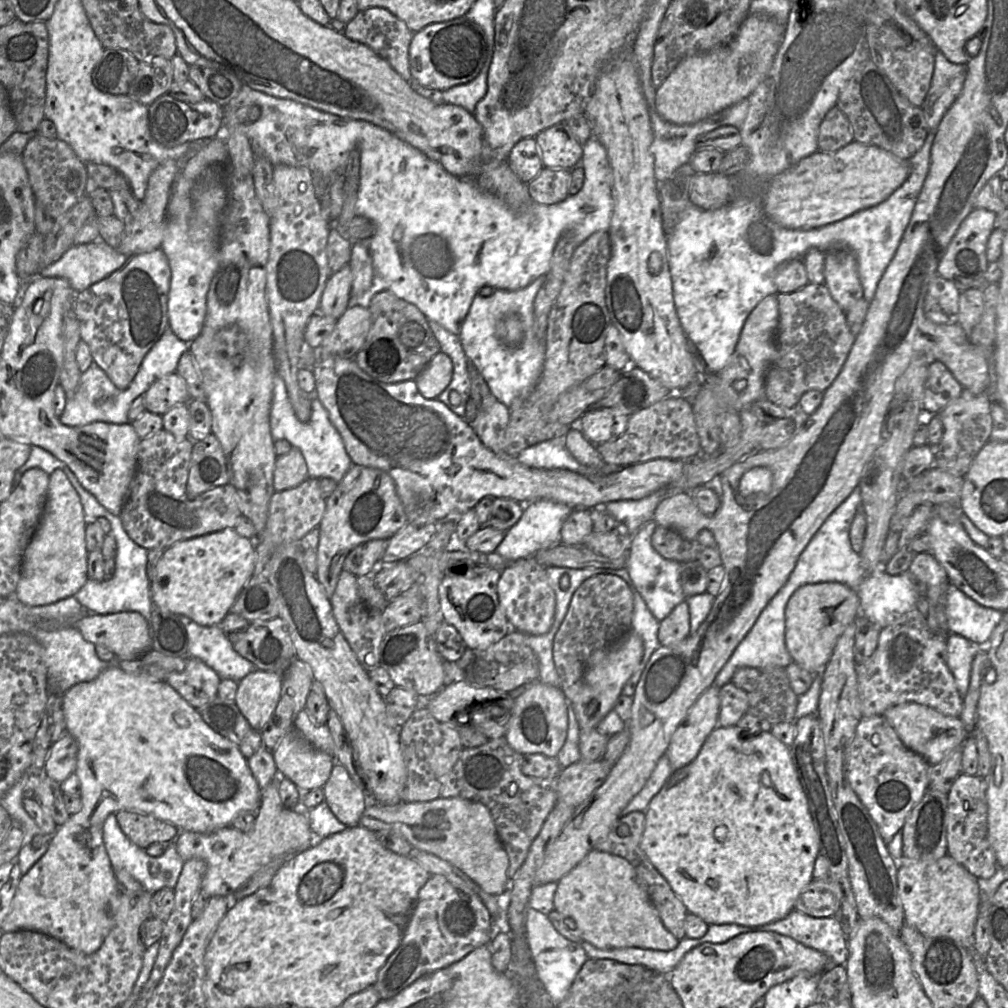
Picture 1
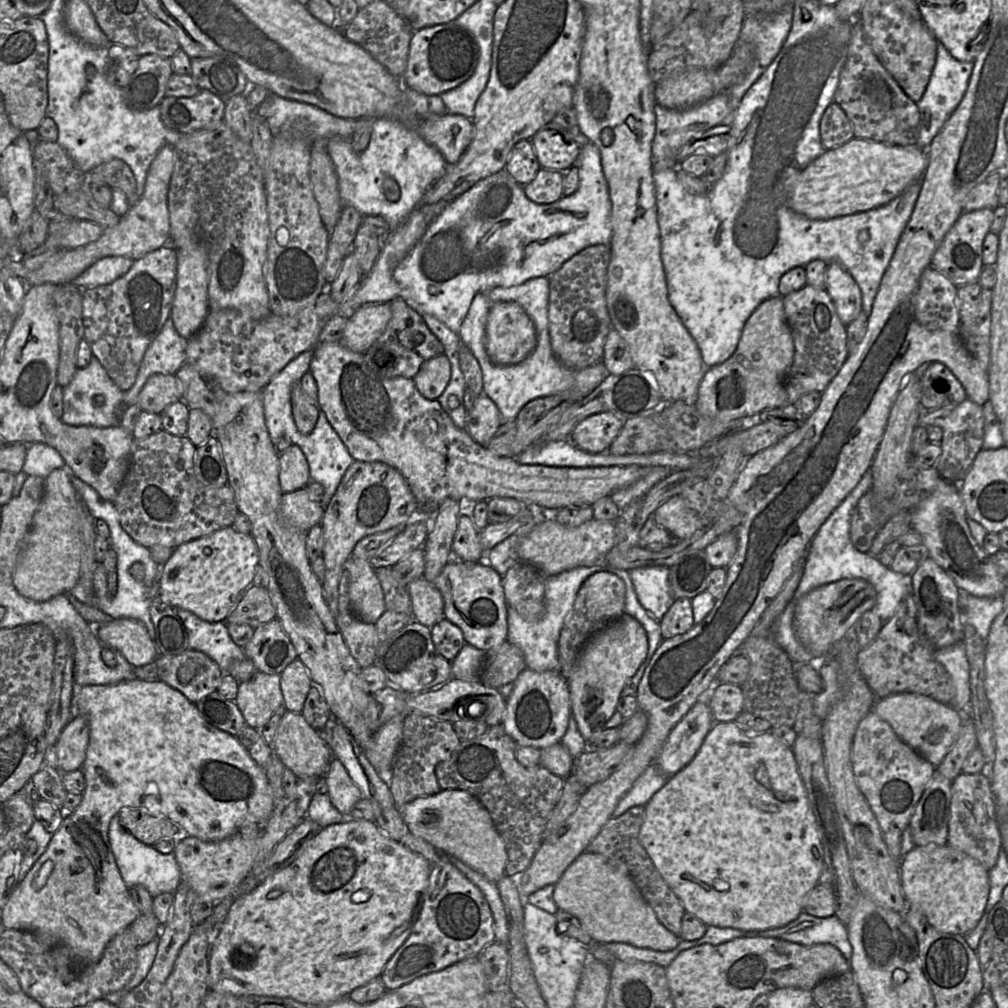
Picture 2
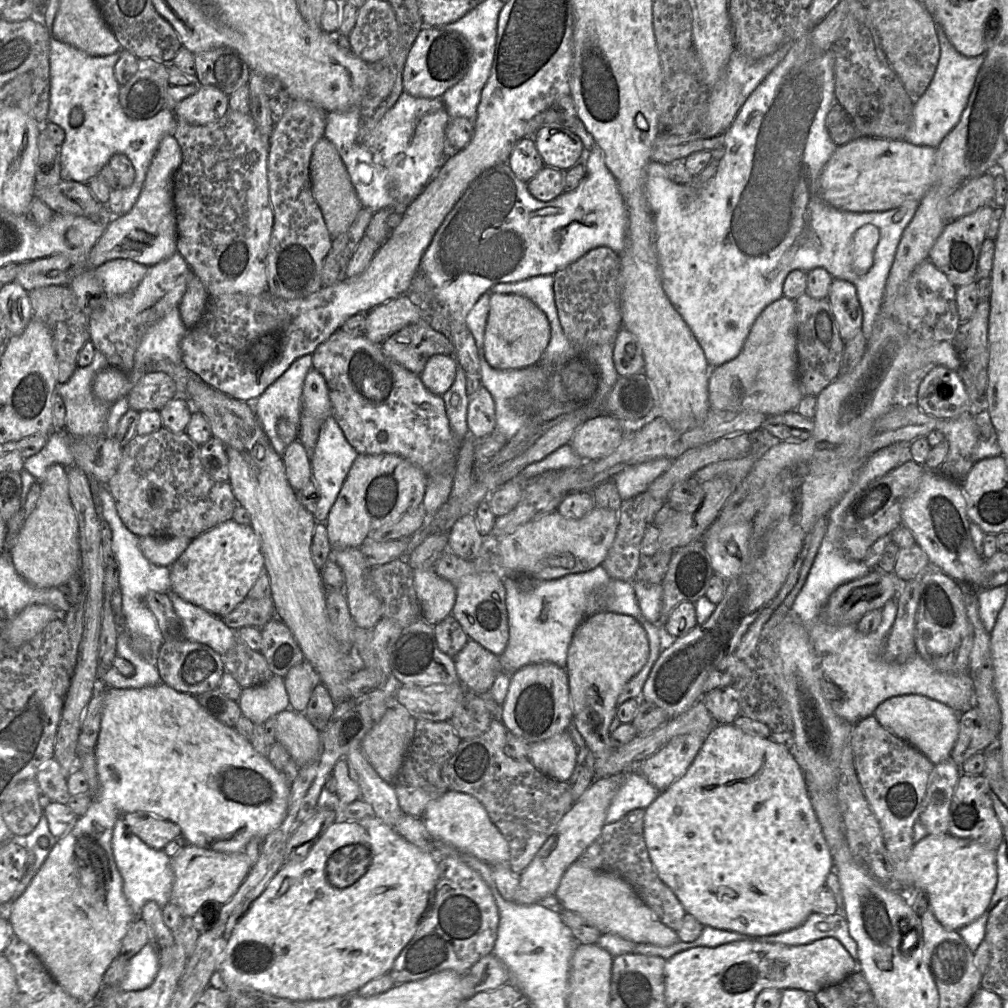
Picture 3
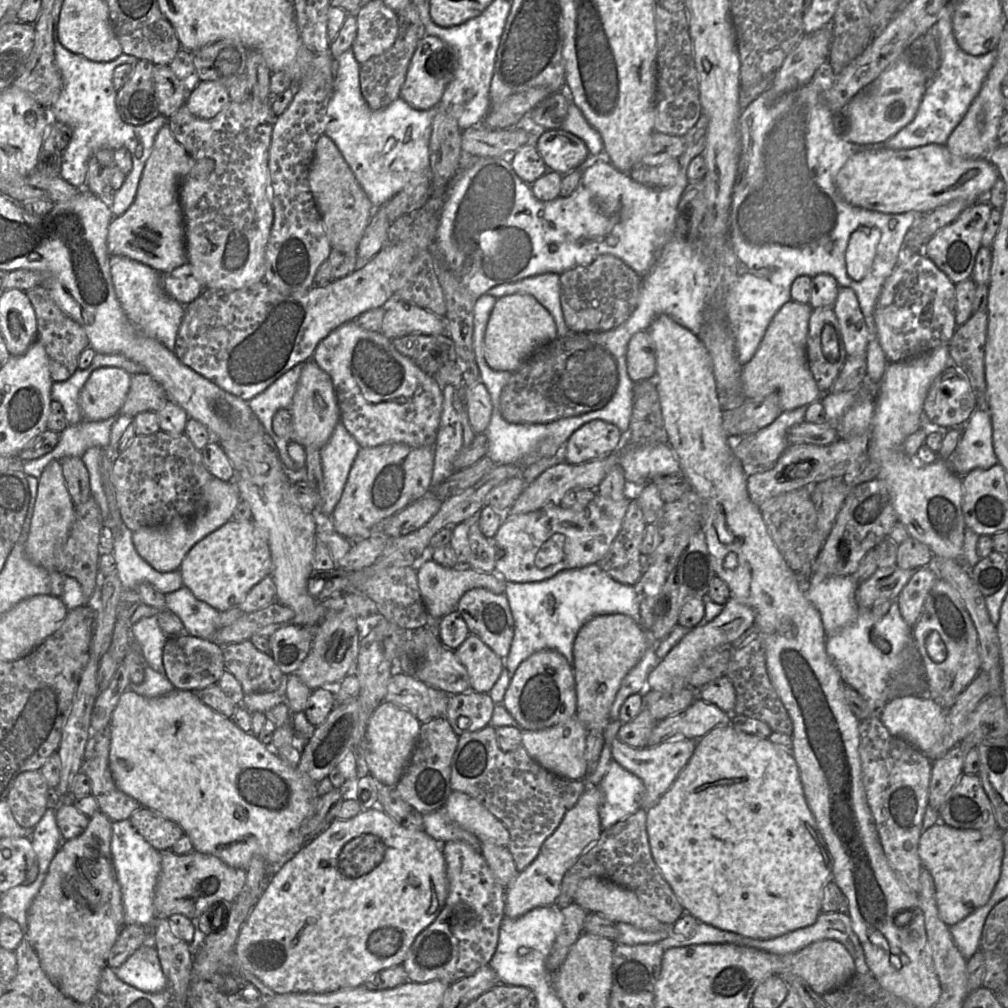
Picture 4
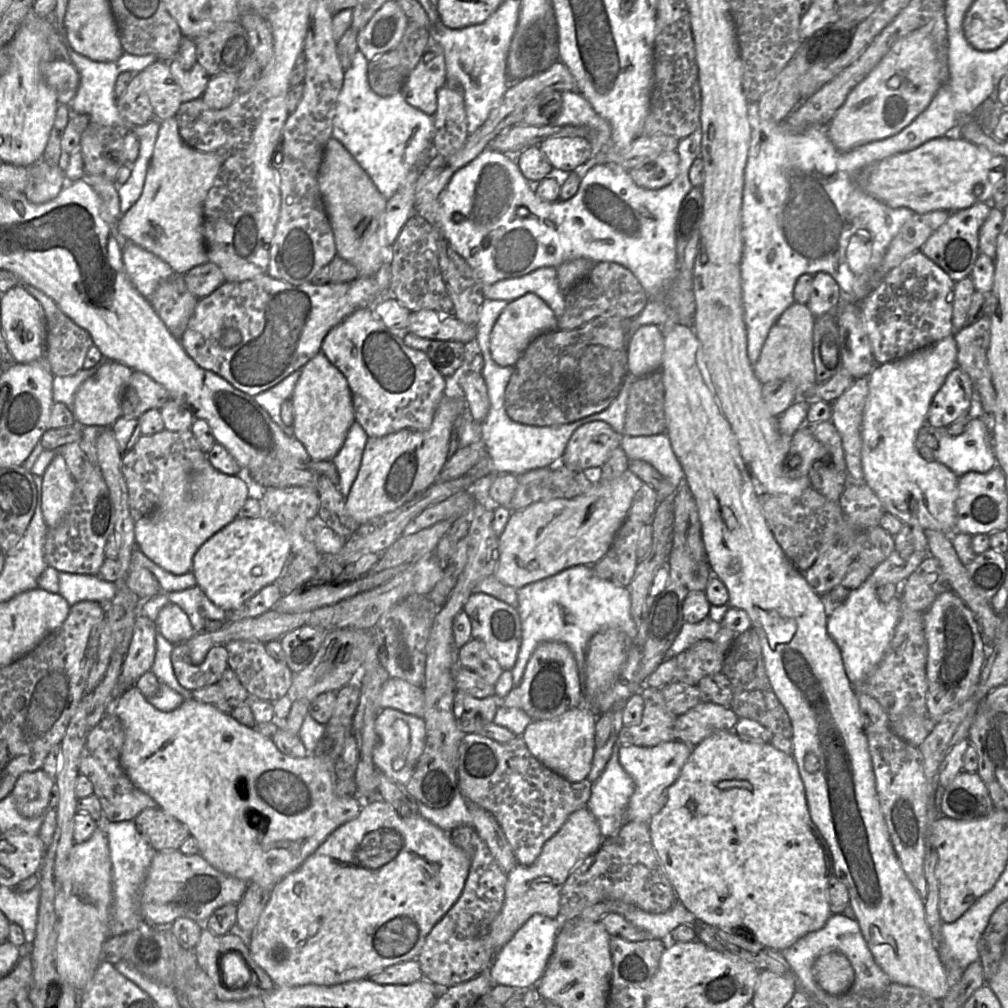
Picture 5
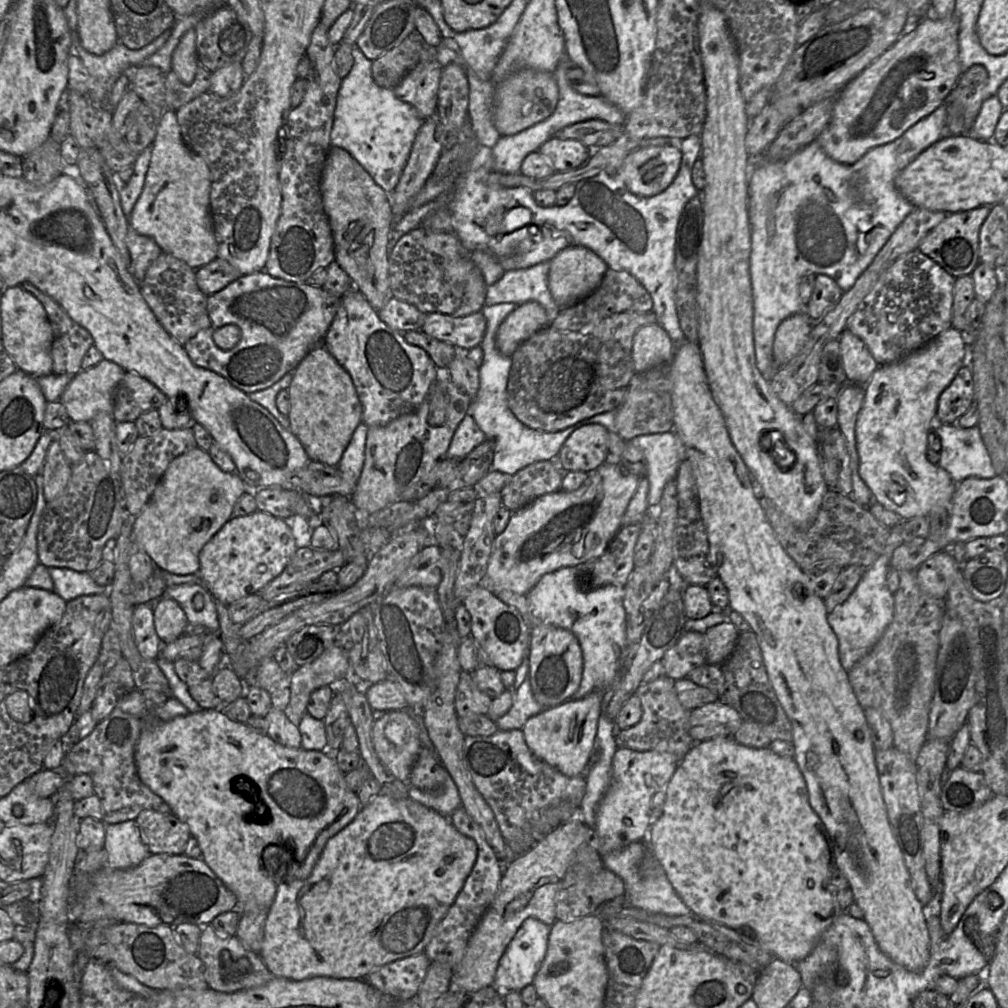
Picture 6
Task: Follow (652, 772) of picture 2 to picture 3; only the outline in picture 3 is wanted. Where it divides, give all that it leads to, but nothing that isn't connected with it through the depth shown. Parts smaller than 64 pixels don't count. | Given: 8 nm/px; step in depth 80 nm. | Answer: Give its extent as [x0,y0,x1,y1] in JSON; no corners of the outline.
[605,771,660,824]

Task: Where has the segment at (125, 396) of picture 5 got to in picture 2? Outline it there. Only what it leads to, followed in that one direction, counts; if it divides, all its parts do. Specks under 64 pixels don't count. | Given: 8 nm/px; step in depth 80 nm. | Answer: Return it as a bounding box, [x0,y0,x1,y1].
[135,374,182,414]

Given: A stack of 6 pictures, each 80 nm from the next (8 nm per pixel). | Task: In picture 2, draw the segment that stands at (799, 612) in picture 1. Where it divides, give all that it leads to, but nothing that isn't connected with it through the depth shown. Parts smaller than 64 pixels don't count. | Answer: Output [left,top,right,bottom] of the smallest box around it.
[793,579,875,658]

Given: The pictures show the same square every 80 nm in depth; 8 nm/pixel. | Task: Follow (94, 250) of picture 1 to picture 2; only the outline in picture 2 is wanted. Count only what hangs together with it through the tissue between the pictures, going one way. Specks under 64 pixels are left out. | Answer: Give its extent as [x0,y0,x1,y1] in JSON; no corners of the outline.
[71,256,133,289]

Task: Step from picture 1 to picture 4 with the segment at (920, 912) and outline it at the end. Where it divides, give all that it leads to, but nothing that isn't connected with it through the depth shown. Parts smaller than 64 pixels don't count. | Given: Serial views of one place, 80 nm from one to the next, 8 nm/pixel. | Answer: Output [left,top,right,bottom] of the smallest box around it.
[919,821,1003,926]

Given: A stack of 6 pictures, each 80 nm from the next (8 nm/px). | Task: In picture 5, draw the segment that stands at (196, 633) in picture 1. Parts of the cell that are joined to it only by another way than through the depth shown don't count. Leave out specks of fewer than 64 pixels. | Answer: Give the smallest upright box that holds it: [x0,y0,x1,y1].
[166,585,229,633]

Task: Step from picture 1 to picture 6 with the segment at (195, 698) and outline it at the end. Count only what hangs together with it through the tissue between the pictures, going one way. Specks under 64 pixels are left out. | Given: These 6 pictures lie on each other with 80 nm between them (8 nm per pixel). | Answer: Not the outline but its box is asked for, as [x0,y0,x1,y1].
[173,632,225,686]

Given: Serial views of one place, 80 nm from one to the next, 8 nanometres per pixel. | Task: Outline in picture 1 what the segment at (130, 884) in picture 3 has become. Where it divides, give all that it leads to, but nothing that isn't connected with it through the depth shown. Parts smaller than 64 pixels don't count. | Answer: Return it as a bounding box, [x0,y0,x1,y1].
[103,813,184,894]

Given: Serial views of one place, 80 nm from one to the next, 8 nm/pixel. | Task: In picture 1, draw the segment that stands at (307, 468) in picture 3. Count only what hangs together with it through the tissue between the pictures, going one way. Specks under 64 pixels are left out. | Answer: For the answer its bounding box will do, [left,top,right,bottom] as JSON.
[273,449,308,492]

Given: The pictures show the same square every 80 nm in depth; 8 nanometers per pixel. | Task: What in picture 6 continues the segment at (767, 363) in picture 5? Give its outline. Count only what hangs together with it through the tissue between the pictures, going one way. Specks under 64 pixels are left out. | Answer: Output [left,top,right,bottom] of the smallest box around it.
[773,312,814,366]

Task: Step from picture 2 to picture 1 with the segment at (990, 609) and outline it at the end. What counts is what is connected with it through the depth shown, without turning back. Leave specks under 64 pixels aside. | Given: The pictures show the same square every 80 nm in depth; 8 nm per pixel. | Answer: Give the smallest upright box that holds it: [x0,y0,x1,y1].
[945,584,1005,646]

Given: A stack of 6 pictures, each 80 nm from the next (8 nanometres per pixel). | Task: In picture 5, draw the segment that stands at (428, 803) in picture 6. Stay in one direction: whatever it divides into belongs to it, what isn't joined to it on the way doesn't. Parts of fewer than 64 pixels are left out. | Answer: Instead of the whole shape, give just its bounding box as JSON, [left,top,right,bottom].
[417,786,474,833]

